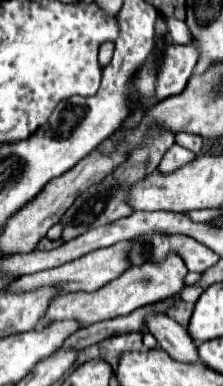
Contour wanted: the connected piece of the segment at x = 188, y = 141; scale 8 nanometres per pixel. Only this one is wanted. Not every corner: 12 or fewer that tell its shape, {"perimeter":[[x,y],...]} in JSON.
{"perimeter":[[177,133],[175,141],[195,153],[203,149],[201,137],[193,133]]}

